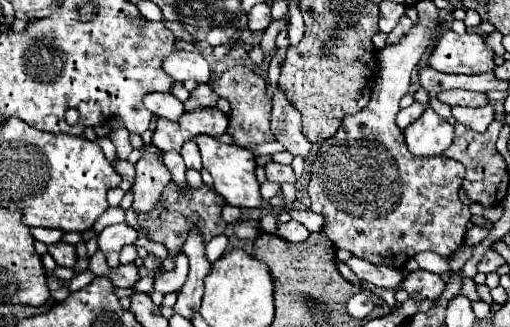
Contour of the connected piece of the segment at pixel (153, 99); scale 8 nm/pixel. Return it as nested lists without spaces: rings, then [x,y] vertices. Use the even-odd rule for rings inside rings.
[[[161,92],[147,94],[147,98],[143,98],[143,102],[145,102],[147,110],[151,110],[159,118],[169,118],[169,120],[177,122],[185,114],[183,102],[179,102],[173,94],[161,94]]]

